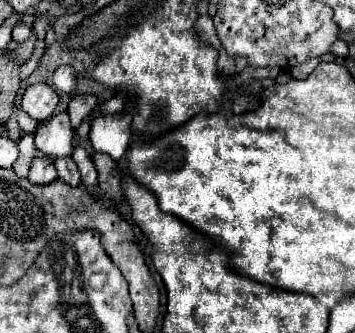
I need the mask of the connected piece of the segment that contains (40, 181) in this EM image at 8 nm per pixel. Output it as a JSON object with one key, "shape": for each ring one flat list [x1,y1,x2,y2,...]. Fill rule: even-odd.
{"shape":[[40,155,32,161,32,167,30,167,30,175,28,179,34,181,36,185,46,185,50,181,54,181,58,175,56,175,56,169,54,169,54,159,52,157,46,157,46,155]]}

